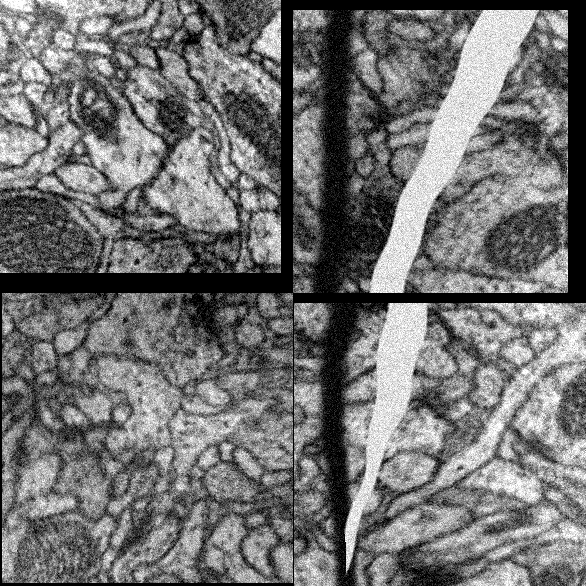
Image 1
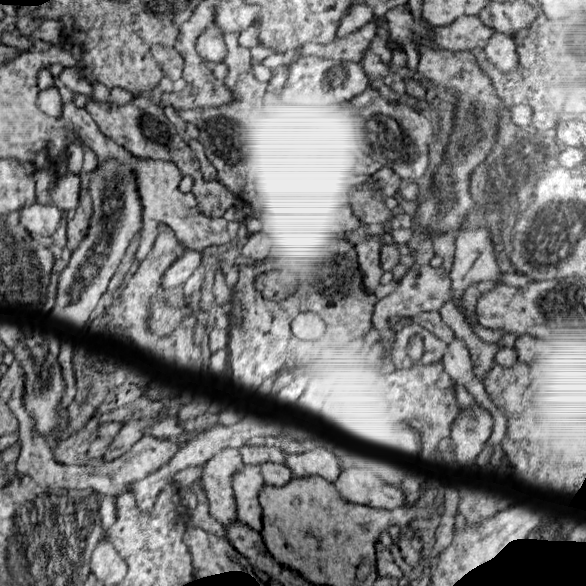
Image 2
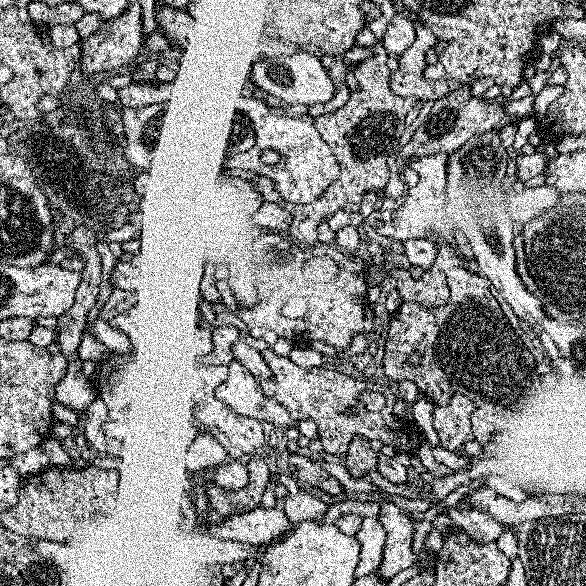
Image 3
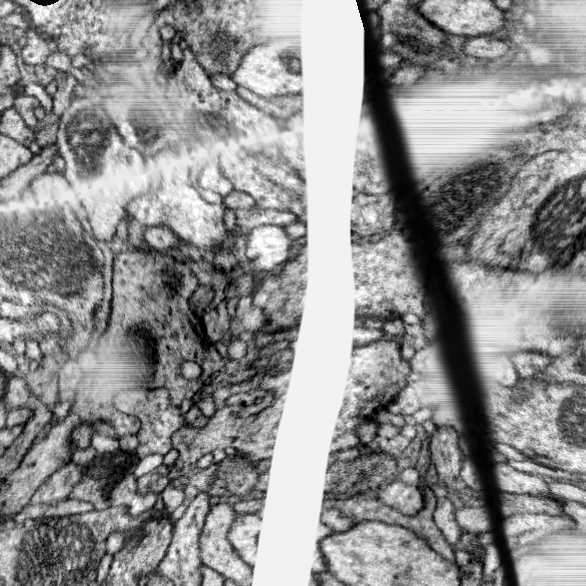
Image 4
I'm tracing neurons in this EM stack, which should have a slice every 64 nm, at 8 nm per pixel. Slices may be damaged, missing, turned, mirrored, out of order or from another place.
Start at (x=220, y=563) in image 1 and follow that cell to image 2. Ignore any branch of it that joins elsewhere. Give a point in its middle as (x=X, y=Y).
(x=215, y=476)

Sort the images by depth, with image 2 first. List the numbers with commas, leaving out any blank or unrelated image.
2, 3, 4, 1

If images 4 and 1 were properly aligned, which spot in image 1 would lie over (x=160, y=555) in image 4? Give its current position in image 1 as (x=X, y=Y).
(x=162, y=552)

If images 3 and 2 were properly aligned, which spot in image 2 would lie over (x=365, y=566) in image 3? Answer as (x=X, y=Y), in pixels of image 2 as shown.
(x=259, y=523)

